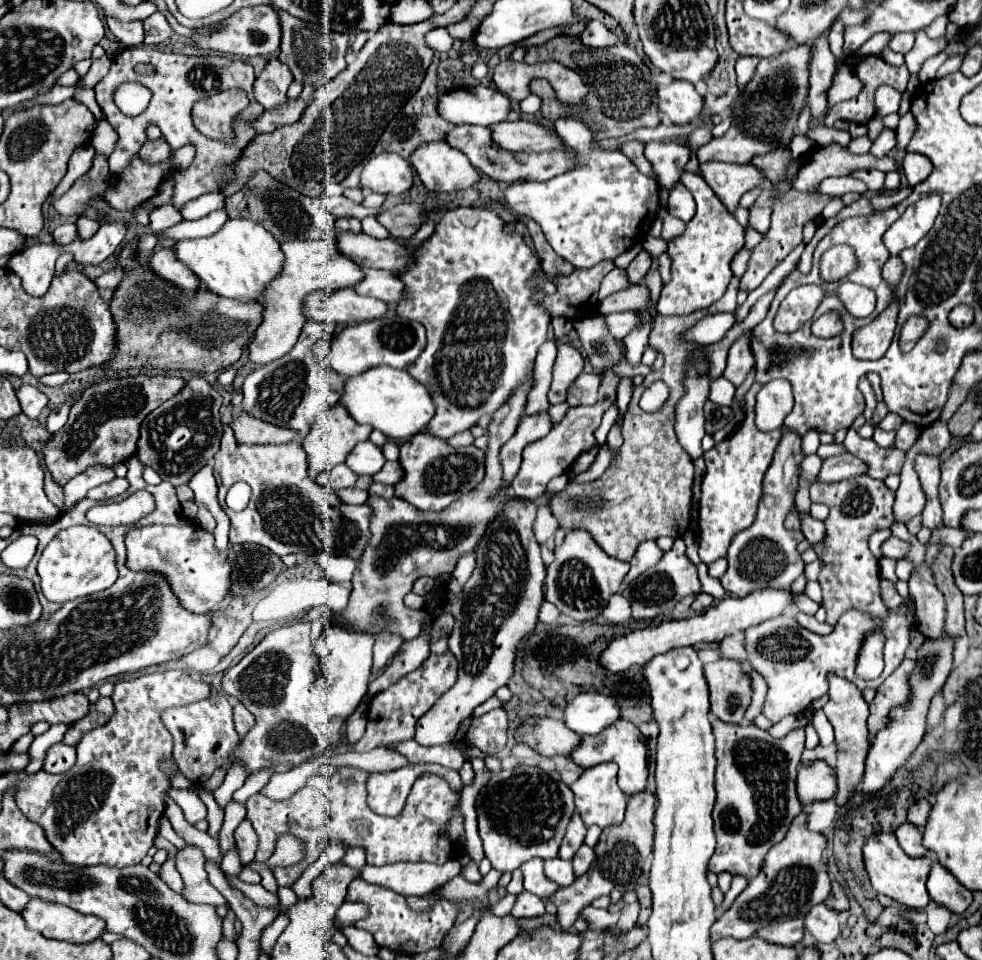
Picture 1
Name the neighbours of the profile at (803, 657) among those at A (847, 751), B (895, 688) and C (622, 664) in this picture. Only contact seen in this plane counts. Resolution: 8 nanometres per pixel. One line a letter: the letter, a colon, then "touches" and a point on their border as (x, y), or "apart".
A: touches (841, 677)
B: touches (893, 671)
C: touches (763, 621)

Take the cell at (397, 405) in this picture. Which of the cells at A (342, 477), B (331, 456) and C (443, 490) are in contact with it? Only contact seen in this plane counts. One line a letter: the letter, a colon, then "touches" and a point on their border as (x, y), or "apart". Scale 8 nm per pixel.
A: apart
B: touches (353, 417)
C: touches (415, 433)

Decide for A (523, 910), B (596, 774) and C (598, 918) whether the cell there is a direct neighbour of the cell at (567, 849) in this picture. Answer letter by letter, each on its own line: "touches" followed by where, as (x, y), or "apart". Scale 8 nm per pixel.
A: apart
B: touches (581, 818)
C: apart

